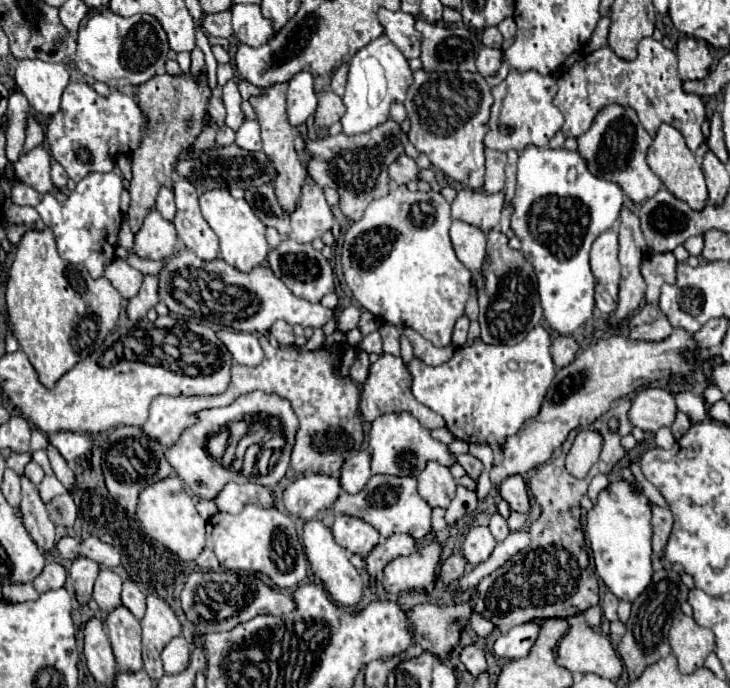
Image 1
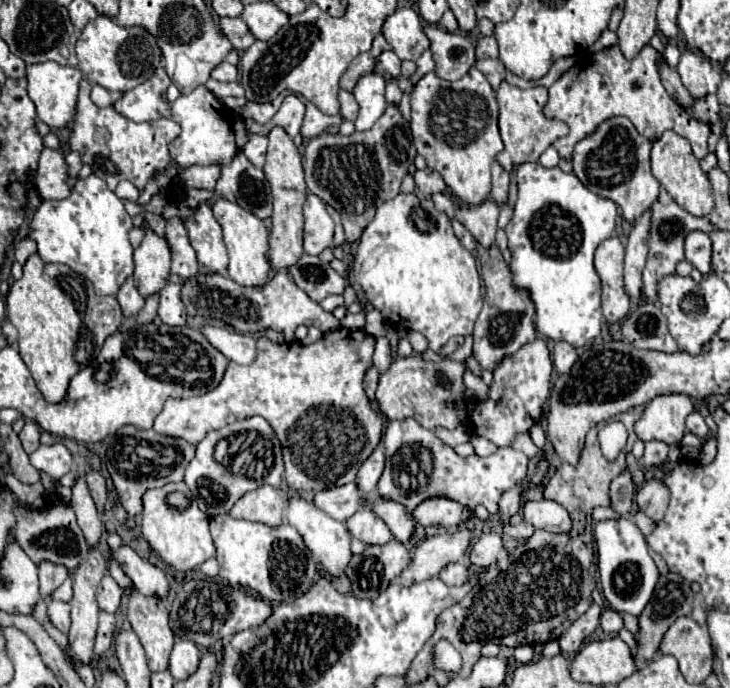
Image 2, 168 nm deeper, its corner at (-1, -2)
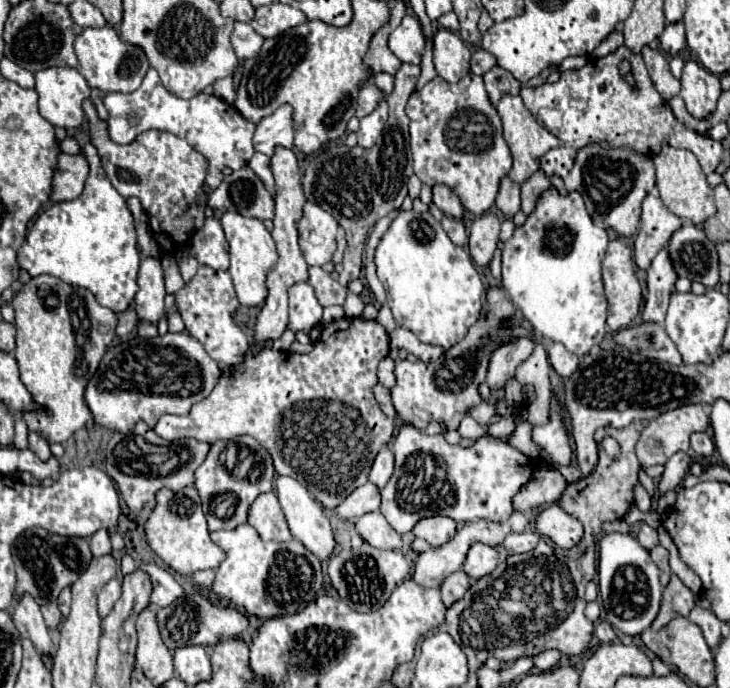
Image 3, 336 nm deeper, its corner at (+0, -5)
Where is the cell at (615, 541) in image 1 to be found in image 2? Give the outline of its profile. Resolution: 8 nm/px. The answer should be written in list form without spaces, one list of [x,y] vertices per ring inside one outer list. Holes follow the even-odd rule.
[[[620,516],[596,522],[594,538],[598,546],[598,572],[604,598],[610,602],[610,608],[638,616],[648,604],[658,582],[658,568],[648,552],[644,534],[634,520]]]

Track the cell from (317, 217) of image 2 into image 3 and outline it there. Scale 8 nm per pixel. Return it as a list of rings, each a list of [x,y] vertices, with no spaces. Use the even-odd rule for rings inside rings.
[[[305,203],[299,223],[299,247],[307,265],[325,265],[331,261],[337,243],[337,221],[315,203]]]

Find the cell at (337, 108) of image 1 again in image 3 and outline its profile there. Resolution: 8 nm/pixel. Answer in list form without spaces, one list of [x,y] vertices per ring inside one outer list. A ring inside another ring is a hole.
[[[369,83],[369,85],[365,85],[361,91],[359,91],[359,107],[357,107],[357,117],[361,119],[361,117],[365,117],[365,115],[369,115],[373,109],[377,109],[377,105],[379,105],[379,101],[383,101],[383,93],[381,93],[381,89],[379,87],[375,87],[373,83]]]

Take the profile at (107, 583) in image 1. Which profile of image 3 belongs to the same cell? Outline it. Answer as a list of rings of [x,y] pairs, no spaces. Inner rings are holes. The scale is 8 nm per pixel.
[[[111,579],[111,581],[101,589],[101,593],[99,593],[99,597],[97,597],[99,615],[105,617],[105,615],[113,609],[113,605],[115,605],[115,601],[117,601],[119,597],[121,597],[121,583],[119,583],[117,579]]]

